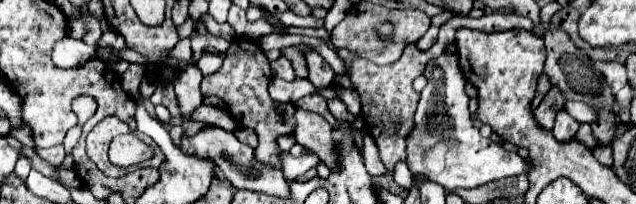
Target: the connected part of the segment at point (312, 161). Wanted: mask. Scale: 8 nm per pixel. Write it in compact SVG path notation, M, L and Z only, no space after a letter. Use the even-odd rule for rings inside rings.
M280 152L280 162L282 162L282 170L286 174L286 180L295 181L300 174L308 172L310 168L316 168L320 164L318 156L308 154L308 156L292 156L290 152Z

